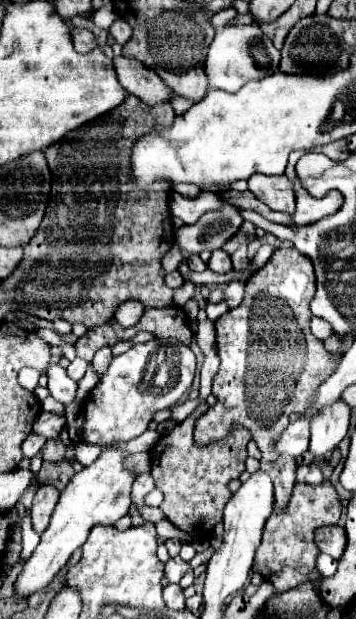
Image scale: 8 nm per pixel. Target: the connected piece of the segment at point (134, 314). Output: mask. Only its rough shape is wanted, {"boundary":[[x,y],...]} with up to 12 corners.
{"boundary":[[138,301],[118,307],[114,319],[120,327],[134,327],[144,309]]}

